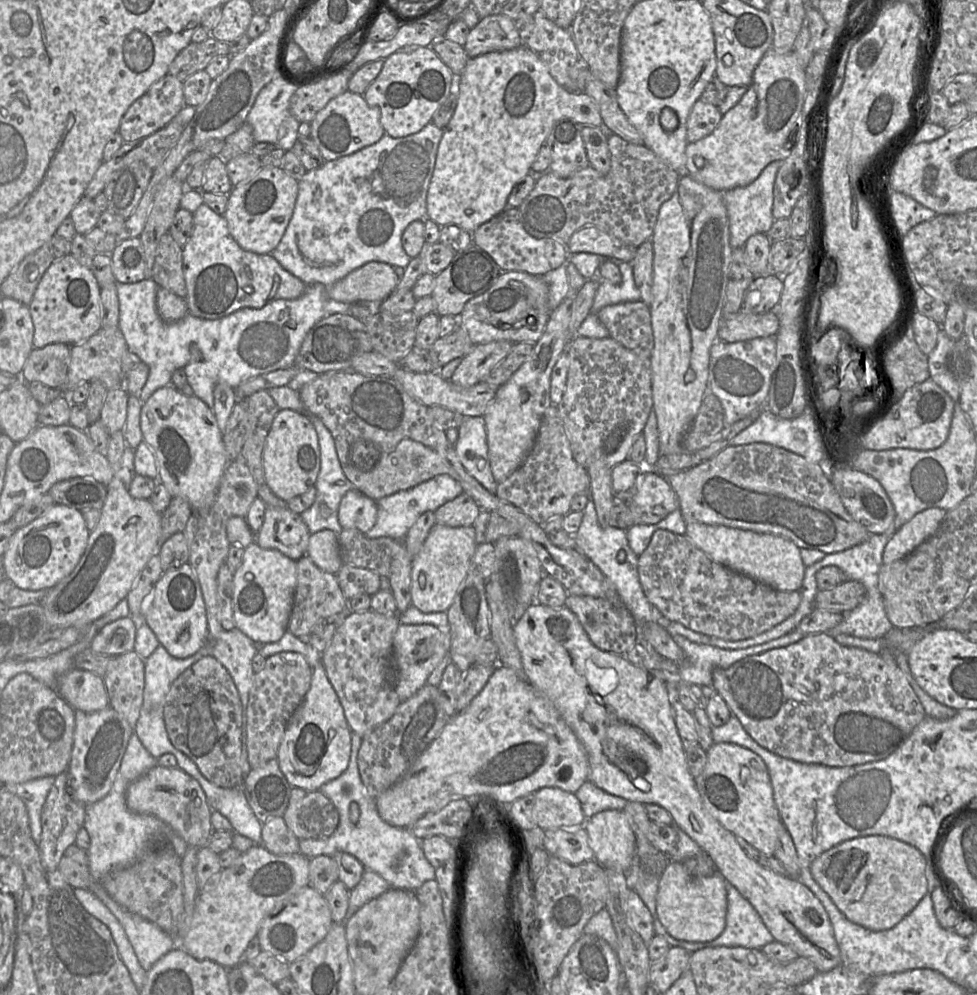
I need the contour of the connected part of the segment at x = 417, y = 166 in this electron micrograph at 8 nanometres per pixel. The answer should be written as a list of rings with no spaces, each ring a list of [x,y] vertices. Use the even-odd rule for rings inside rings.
[[[430,122],[419,132],[406,137],[393,138],[385,133],[378,142],[370,146],[308,170],[298,181],[298,195],[292,217],[279,244],[270,253],[285,270],[306,285],[304,293],[297,299],[274,300],[260,309],[242,308],[216,320],[199,318],[188,313],[180,320],[168,323],[157,311],[156,293],[160,286],[153,279],[136,283],[117,282],[118,328],[124,336],[128,350],[149,366],[149,376],[138,395],[139,400],[145,403],[157,389],[170,385],[173,372],[182,368],[194,396],[213,411],[213,390],[218,383],[225,383],[236,389],[249,378],[294,366],[309,330],[325,316],[332,314],[333,303],[339,303],[329,299],[330,285],[371,261],[406,268],[411,257],[402,246],[402,235],[409,224],[424,220],[427,216],[427,193],[443,132],[443,129]],[[191,343],[197,344],[201,351],[202,359],[198,362],[191,360]]]

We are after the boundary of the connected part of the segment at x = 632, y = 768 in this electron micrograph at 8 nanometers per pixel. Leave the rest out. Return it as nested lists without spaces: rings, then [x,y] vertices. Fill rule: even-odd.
[[[531,604],[514,624],[524,678],[558,710],[584,746],[589,759],[589,780],[604,791],[627,801],[657,804],[672,816],[674,825],[693,839],[712,860],[716,871],[746,898],[760,915],[774,941],[809,959],[818,972],[827,972],[841,961],[832,924],[820,900],[797,877],[782,876],[762,867],[743,850],[739,839],[705,808],[694,777],[689,771],[686,751],[679,735],[664,673],[631,663],[625,655],[603,651],[592,644],[577,616],[566,606],[553,608]]]

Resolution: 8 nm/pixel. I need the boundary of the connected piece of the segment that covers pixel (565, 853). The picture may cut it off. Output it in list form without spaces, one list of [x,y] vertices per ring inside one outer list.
[[[584,825],[573,829],[546,830],[543,847],[551,856],[573,865],[595,859]]]

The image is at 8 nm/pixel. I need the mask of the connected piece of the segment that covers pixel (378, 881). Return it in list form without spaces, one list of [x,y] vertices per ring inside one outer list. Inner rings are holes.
[[[365,870],[359,883],[349,892],[349,907],[341,922],[347,921],[366,903],[386,892],[391,886],[377,873]]]

